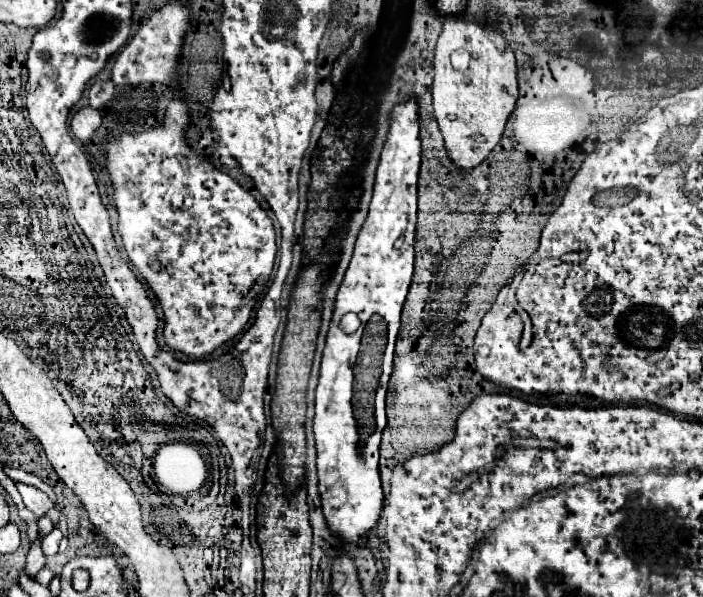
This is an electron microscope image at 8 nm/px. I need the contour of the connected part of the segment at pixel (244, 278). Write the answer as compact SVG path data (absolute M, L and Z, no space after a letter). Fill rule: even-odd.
M175 99L161 127L147 133L121 135L117 143L105 145L107 169L115 183L115 205L119 211L119 235L135 271L149 285L163 311L163 341L169 351L201 359L223 343L237 337L247 325L259 295L269 283L277 253L277 237L267 211L229 175L217 171L203 155L191 151L183 131L189 123L187 105Z

